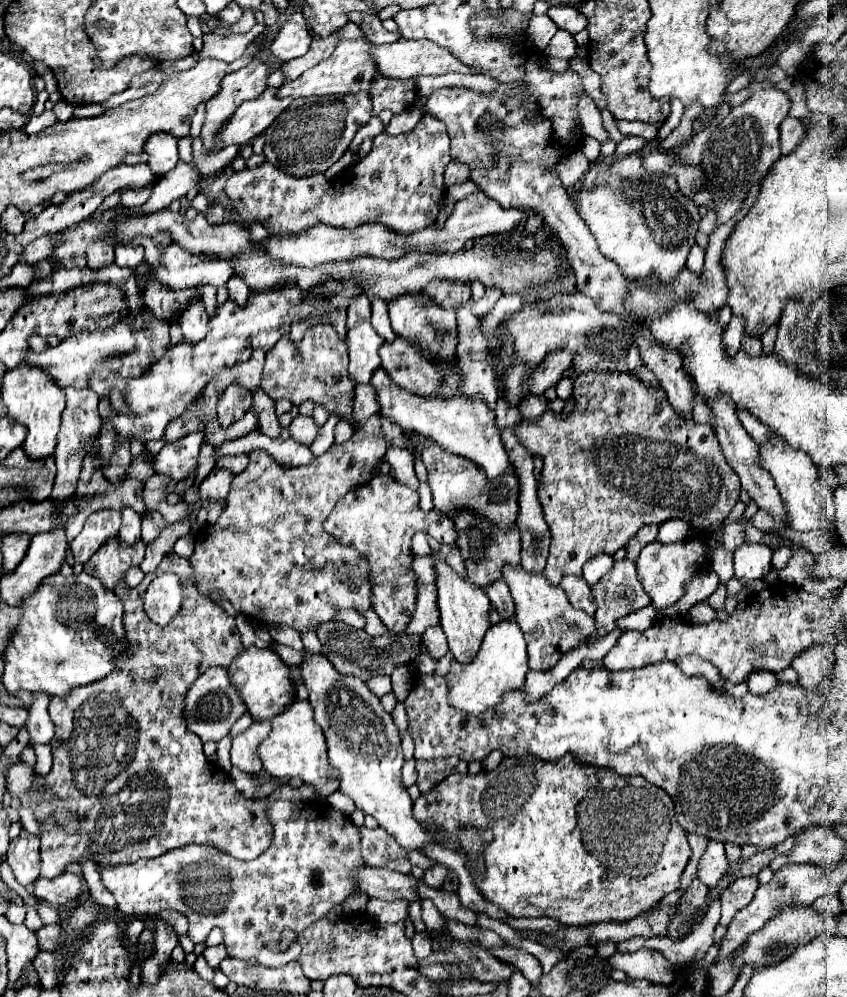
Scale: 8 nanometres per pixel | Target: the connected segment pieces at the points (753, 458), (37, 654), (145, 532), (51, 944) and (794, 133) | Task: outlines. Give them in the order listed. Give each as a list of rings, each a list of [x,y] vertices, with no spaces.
[[[716,400],[716,404],[708,402],[708,406],[712,408],[712,412],[716,412],[716,436],[720,440],[724,458],[728,460],[728,464],[732,464],[734,472],[740,476],[742,488],[748,490],[752,500],[760,508],[764,508],[766,512],[772,512],[778,518],[788,518],[786,510],[784,510],[784,504],[780,504],[780,496],[778,496],[778,492],[774,488],[772,476],[764,468],[760,468],[760,446],[752,440],[752,436],[744,430],[742,422],[738,420],[736,404],[732,404],[732,400]]]
[[[58,572],[48,576],[48,580],[42,580],[38,592],[28,596],[28,600],[24,600],[22,606],[24,616],[20,618],[20,624],[4,652],[4,686],[12,694],[28,690],[66,698],[72,688],[102,680],[108,674],[112,674],[112,658],[130,650],[126,630],[122,624],[124,606],[120,598],[114,592],[104,592],[100,580],[88,576],[86,572],[70,576],[62,576]]]
[[[146,512],[142,520],[142,542],[150,544],[164,528],[166,528],[166,520],[158,512]]]
[[[59,924],[45,925],[40,930],[34,930],[38,938],[39,948],[42,950],[55,952],[60,938],[61,926]]]
[[[784,118],[784,122],[780,124],[780,142],[782,142],[782,154],[790,154],[802,140],[806,132],[806,126],[798,120],[798,118]]]

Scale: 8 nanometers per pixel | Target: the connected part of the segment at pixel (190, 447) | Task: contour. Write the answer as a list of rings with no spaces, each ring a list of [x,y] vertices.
[[[192,432],[182,436],[180,440],[166,442],[166,446],[154,458],[154,470],[160,474],[168,474],[174,480],[182,480],[196,468],[202,440],[202,432]]]

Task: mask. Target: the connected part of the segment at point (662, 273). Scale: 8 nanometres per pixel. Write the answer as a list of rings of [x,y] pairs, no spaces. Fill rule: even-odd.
[[[630,154],[614,162],[610,168],[610,174],[600,176],[592,192],[582,192],[578,202],[578,214],[594,234],[600,252],[606,258],[614,260],[626,278],[644,280],[654,276],[660,284],[672,284],[674,278],[680,274],[688,258],[688,248],[690,248],[688,242],[694,242],[694,236],[700,224],[698,206],[680,194],[672,178],[668,176],[658,178],[658,176],[652,176],[650,172],[644,172],[640,164],[640,154]]]

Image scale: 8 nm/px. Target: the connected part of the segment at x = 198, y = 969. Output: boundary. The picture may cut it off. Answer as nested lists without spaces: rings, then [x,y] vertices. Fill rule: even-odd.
[[[198,956],[198,960],[196,960],[196,964],[194,964],[194,972],[202,978],[202,980],[212,980],[212,976],[214,976],[214,968],[210,968],[208,966],[208,962],[204,960],[204,956]]]

